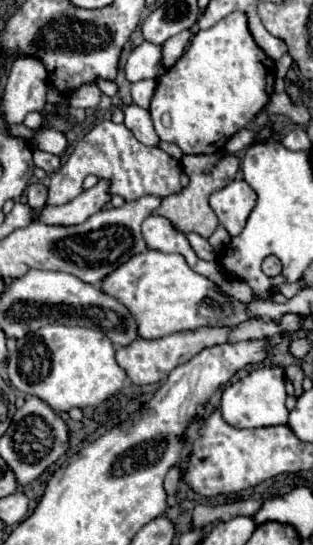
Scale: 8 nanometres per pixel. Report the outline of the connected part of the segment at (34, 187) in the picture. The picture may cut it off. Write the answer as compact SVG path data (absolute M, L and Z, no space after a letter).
M32 182L26 188L26 198L28 198L28 204L32 208L42 208L46 204L46 196L48 196L48 188L40 182Z

